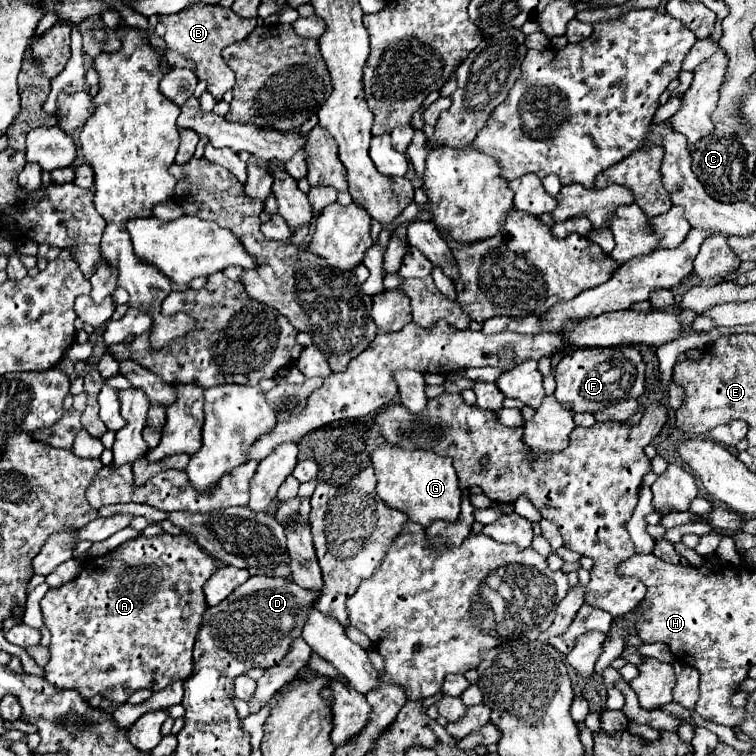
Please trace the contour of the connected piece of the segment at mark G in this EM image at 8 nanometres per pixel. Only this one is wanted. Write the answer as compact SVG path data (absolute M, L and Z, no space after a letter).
M381 444L373 452L373 468L379 480L377 496L385 500L389 508L401 510L409 520L427 526L435 520L459 520L461 512L461 488L457 472L451 466L451 458L441 458L427 450L403 450L389 444Z

